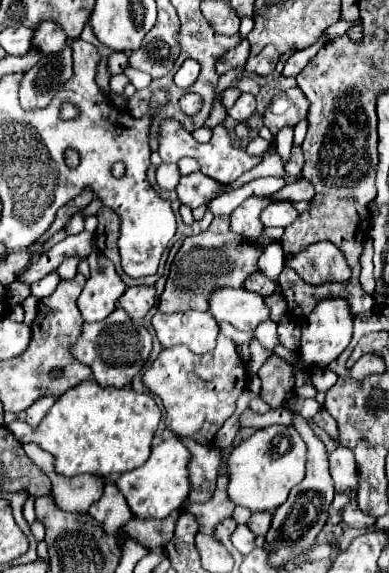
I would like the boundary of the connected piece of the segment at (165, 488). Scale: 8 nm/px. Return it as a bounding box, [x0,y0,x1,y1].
[116,436,190,518]

